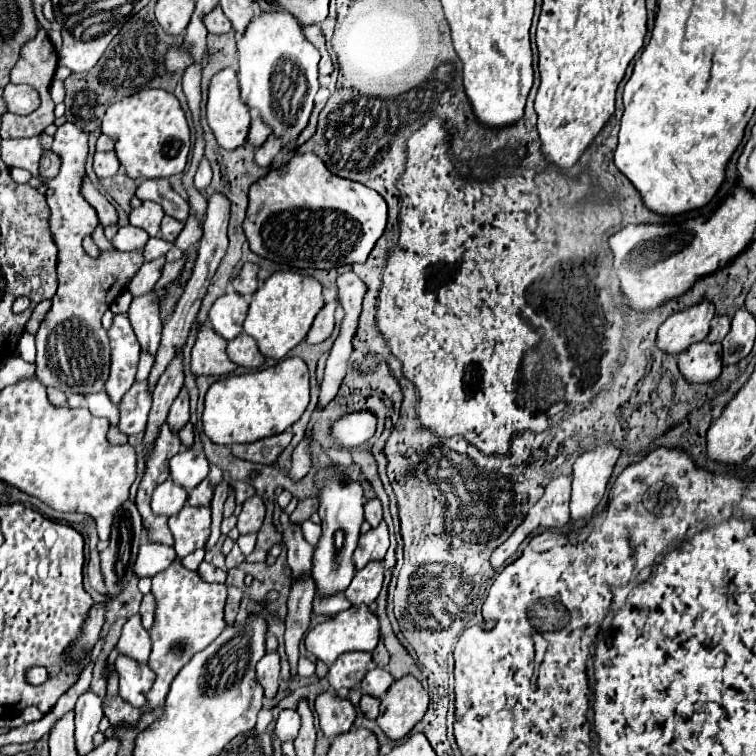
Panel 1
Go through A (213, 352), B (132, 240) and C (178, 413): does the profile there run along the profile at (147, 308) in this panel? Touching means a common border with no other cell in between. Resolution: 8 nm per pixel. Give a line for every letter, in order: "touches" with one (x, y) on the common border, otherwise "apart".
A: apart
B: apart
C: apart

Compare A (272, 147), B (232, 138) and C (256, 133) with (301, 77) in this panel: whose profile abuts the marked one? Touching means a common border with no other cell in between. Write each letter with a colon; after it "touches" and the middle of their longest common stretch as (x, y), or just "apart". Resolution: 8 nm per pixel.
A: touches (278, 137)
B: touches (240, 93)
C: touches (265, 124)

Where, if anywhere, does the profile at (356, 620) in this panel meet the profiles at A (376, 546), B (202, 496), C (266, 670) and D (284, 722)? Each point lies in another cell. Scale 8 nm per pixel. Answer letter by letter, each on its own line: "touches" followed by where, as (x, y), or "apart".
A: apart
B: apart
C: apart
D: apart

